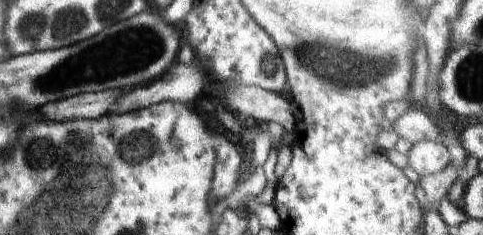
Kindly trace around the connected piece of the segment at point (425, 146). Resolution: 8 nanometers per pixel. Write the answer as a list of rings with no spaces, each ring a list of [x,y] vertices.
[[[420,140],[406,154],[409,166],[420,176],[435,174],[443,170],[449,160],[444,144],[436,140]]]

